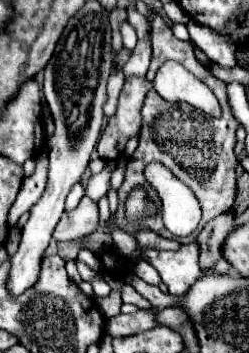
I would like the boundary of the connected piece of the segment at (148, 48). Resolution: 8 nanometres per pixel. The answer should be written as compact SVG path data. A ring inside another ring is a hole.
M149 38L139 40L127 63L122 67L125 79L132 76L145 77L152 55L152 46Z

